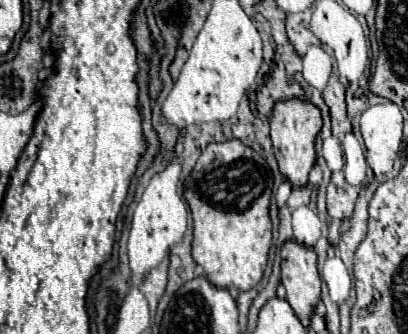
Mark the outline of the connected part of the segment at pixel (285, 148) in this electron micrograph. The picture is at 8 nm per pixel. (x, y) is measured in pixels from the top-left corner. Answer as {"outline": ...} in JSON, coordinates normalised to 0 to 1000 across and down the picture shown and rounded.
{"outline":[[[716,290],[701,302],[681,302],[672,314],[672,332],[662,350],[667,440],[672,440],[672,464],[681,476],[681,500],[691,524],[716,554],[755,548],[755,518],[775,482],[775,410],[784,386],[789,386],[789,338],[770,308],[745,302],[735,290]]]}

